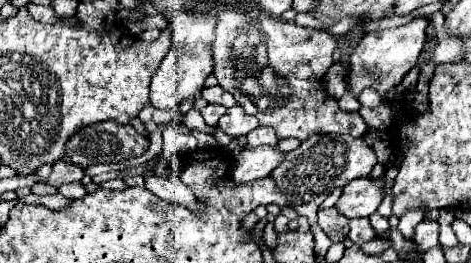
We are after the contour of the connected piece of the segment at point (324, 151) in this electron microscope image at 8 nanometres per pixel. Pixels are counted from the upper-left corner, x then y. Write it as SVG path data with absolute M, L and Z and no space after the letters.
M315 134L307 142L293 152L285 154L285 160L273 170L271 178L277 182L281 194L287 196L291 208L299 216L307 216L309 222L317 224L319 204L327 198L329 188L347 186L351 180L369 176L373 166L377 164L377 156L371 146L367 146L365 138L355 136L335 136L335 134Z

